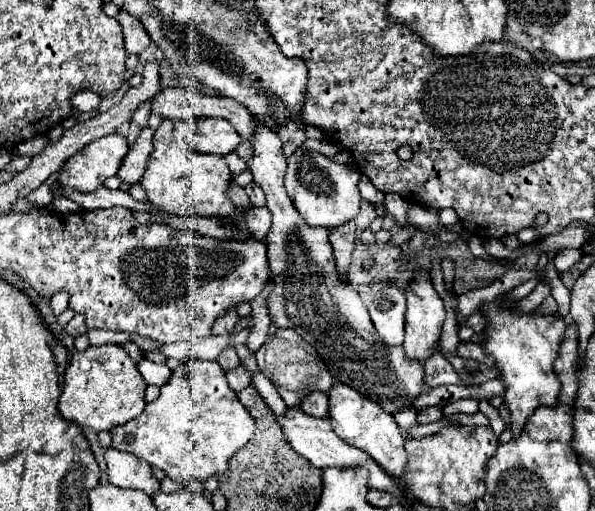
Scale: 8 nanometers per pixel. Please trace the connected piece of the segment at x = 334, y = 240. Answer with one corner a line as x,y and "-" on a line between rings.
347,222
339,228
329,230
329,242
333,244
337,274
345,276
347,266
351,264
351,254
353,254
353,246
355,246
355,222

